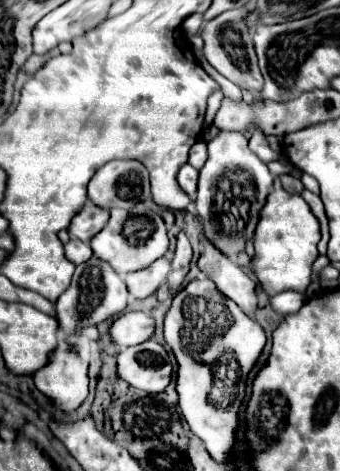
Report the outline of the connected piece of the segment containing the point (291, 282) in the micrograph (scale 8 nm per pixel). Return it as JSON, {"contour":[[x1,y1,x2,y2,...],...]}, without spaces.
{"contour":[[275,177,273,191,261,209,259,223,253,235,255,255,251,257,251,271,269,297,279,291,303,291,311,285,311,263,317,259,317,243,321,239,319,221,311,213,309,205,301,195,283,189,281,181]]}

